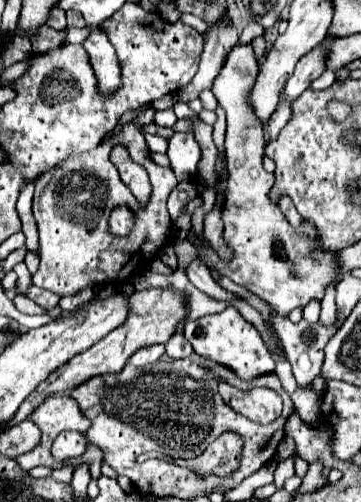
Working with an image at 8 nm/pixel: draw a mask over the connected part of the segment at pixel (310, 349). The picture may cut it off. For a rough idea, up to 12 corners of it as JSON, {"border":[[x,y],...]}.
{"border":[[271,309],[299,385],[313,381],[335,325],[293,325]]}

